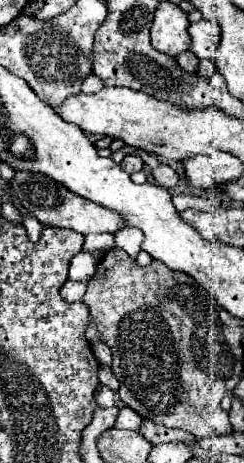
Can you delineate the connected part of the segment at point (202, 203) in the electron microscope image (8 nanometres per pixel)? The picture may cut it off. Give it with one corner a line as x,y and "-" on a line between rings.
177,195
173,197
173,205
175,209
181,213
185,209
203,209
203,211
213,211
215,207
219,207
217,201
211,201
207,197
195,197
195,195

